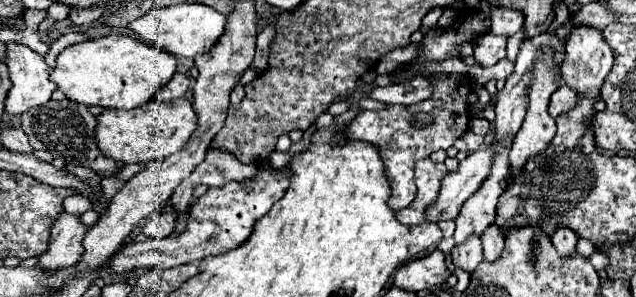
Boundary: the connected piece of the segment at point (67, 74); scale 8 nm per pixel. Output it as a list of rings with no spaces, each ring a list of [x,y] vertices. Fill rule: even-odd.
[[[107,35],[63,49],[51,71],[51,81],[67,99],[105,109],[135,109],[157,95],[177,69],[175,57],[129,35]]]

